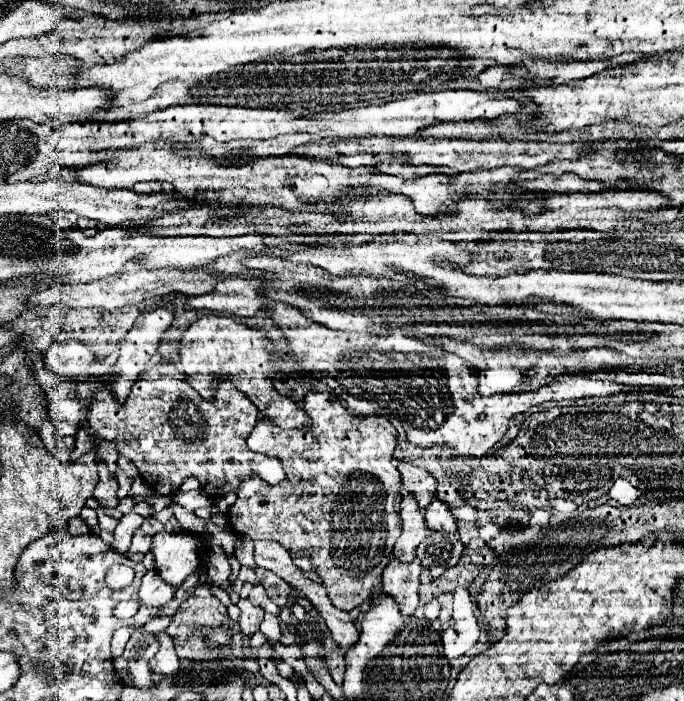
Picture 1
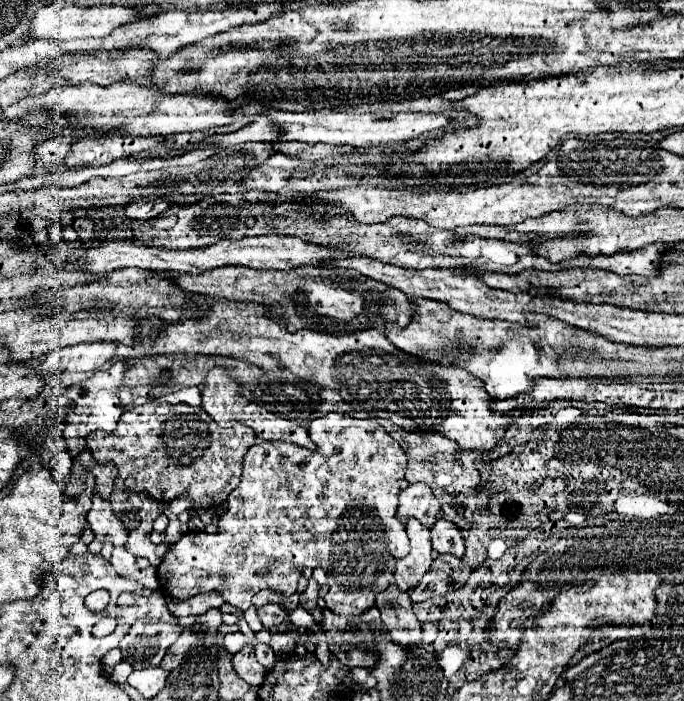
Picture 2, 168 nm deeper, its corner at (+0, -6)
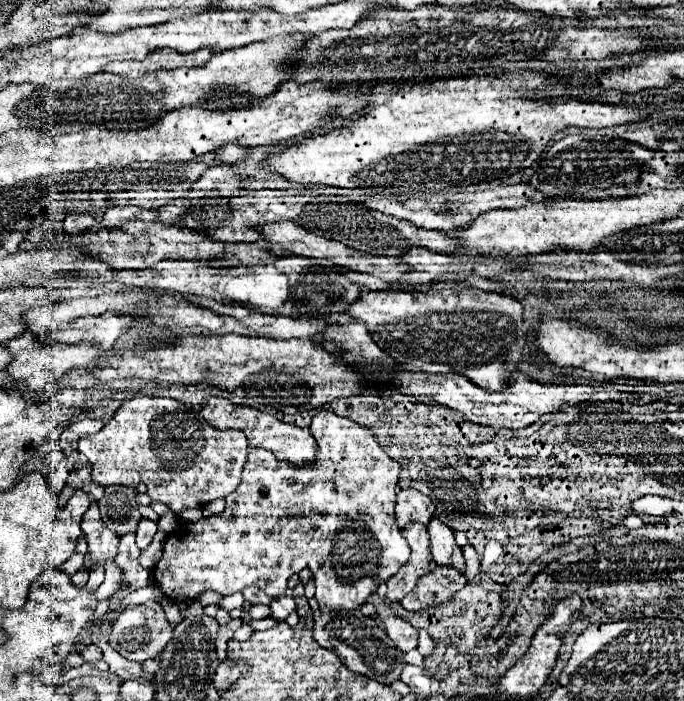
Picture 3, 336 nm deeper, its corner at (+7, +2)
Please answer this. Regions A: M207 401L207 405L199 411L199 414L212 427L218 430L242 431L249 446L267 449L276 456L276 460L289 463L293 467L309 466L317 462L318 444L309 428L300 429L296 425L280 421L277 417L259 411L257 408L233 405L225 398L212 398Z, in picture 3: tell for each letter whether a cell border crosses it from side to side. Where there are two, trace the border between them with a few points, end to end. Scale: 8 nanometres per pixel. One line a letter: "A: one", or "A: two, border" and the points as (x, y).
A: one

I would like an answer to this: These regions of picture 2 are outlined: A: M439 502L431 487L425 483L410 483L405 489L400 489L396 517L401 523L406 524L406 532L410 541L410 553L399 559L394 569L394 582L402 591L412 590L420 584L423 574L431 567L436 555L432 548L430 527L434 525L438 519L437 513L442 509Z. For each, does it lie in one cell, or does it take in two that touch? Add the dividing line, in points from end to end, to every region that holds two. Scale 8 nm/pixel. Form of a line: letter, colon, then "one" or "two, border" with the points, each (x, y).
A: two, border (406, 524), (406, 521), (413, 517), (429, 528)

